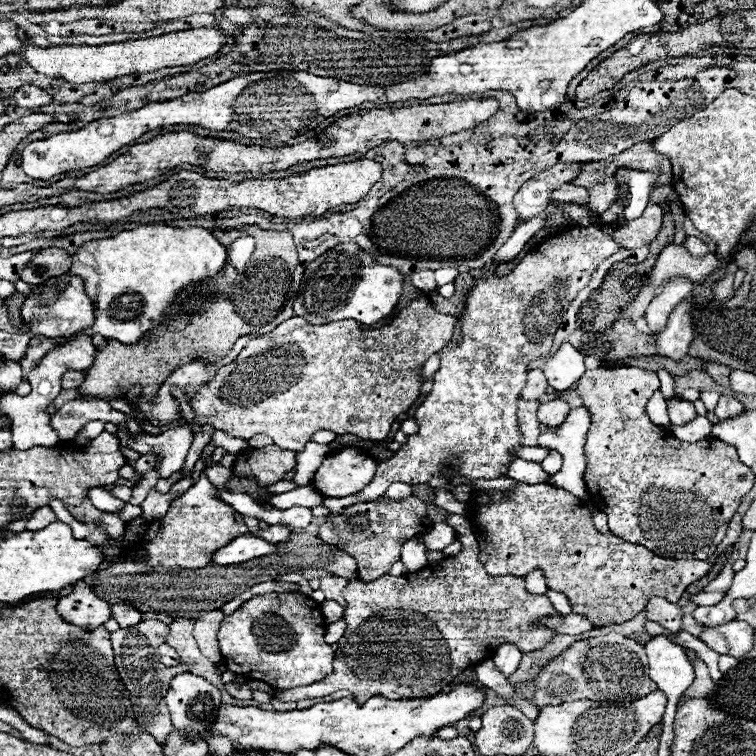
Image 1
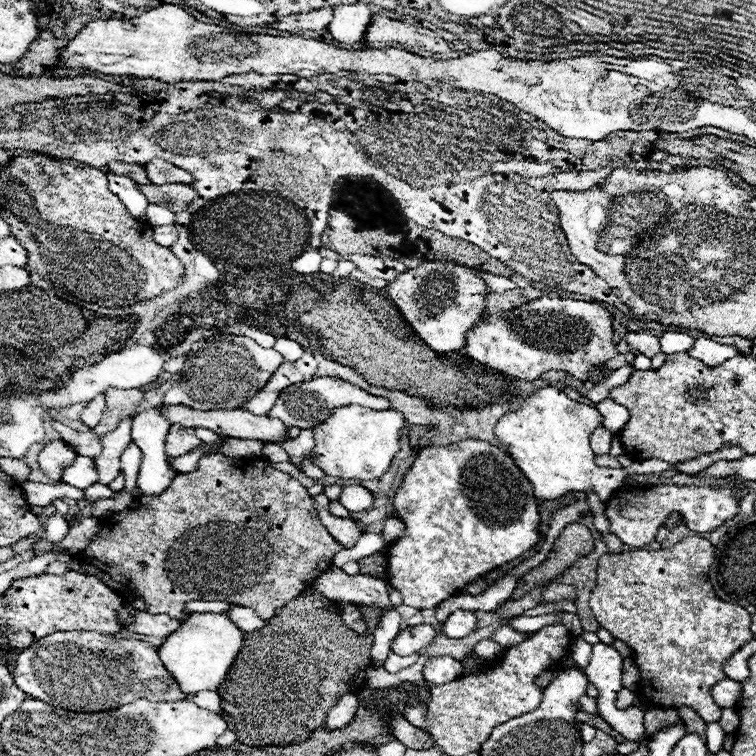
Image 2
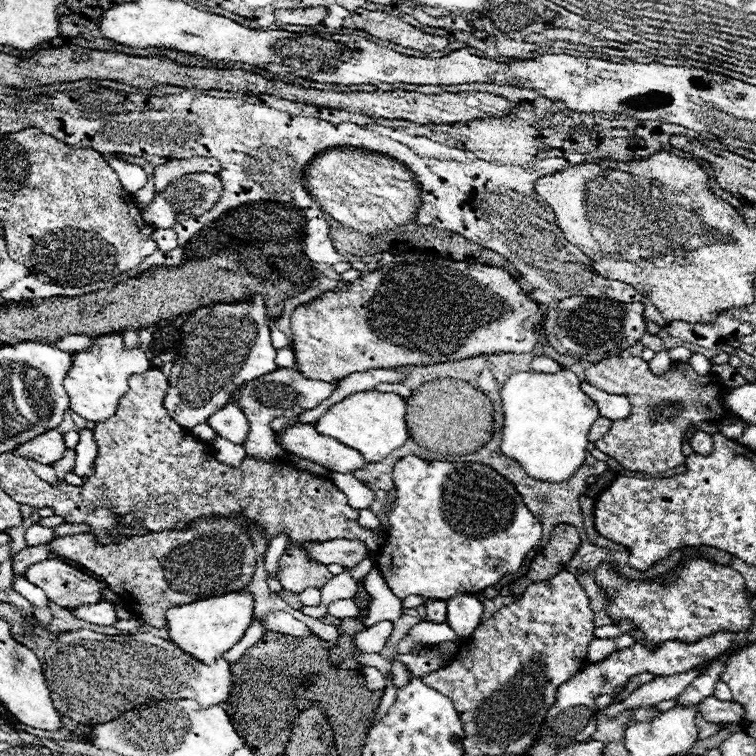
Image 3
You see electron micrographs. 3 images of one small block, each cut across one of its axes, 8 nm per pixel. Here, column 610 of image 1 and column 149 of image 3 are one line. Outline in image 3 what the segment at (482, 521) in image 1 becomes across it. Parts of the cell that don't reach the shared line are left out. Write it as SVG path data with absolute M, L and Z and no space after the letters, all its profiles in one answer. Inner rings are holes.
M204 518L196 520L188 530L164 530L146 536L132 536L122 544L108 546L96 544L90 534L60 536L54 538L48 548L50 552L74 560L102 576L112 592L124 596L126 602L136 604L134 610L146 624L164 628L164 612L172 606L246 588L256 570L256 554L246 528L238 522L242 522L242 518ZM164 564L170 564L172 568L172 582L176 582L176 590L170 588L164 576Z

